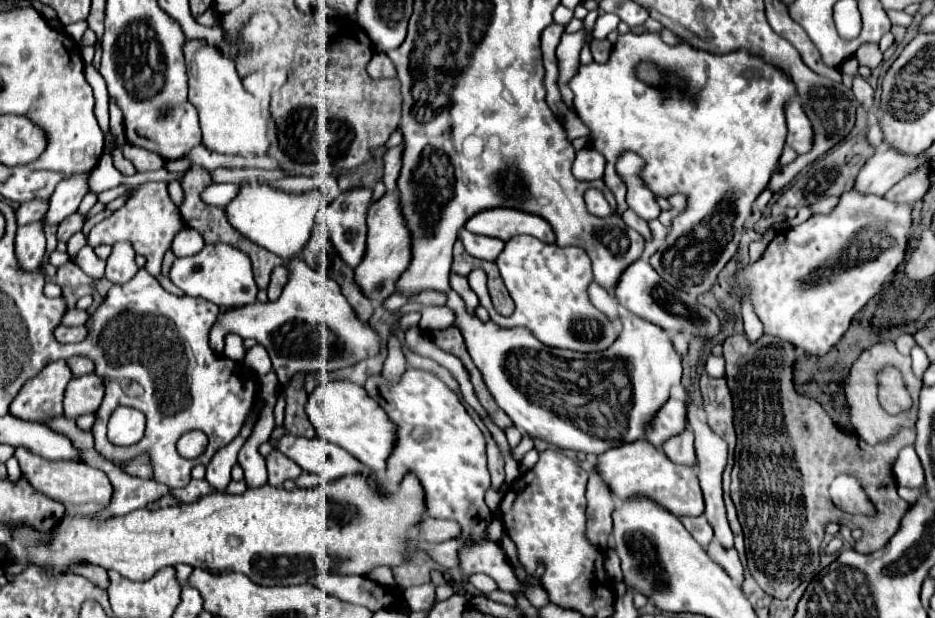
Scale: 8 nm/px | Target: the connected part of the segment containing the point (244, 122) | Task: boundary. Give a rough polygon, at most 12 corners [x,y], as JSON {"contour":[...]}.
{"contour":[[185,40],[203,144],[265,154],[267,126],[219,46]]}

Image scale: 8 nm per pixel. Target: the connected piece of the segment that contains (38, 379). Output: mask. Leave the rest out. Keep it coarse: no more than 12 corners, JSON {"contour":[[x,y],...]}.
{"contour":[[65,360],[29,378],[9,404],[21,420],[63,414]]}

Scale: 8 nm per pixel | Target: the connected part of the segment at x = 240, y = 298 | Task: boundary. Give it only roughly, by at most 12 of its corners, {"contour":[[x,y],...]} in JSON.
{"contour":[[225,244],[177,258],[169,280],[221,308],[253,304],[249,258]]}

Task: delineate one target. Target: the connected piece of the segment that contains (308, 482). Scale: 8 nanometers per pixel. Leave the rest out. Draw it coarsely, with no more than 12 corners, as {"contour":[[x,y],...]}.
{"contour":[[299,476],[297,488],[317,488],[323,480],[319,476]]}

